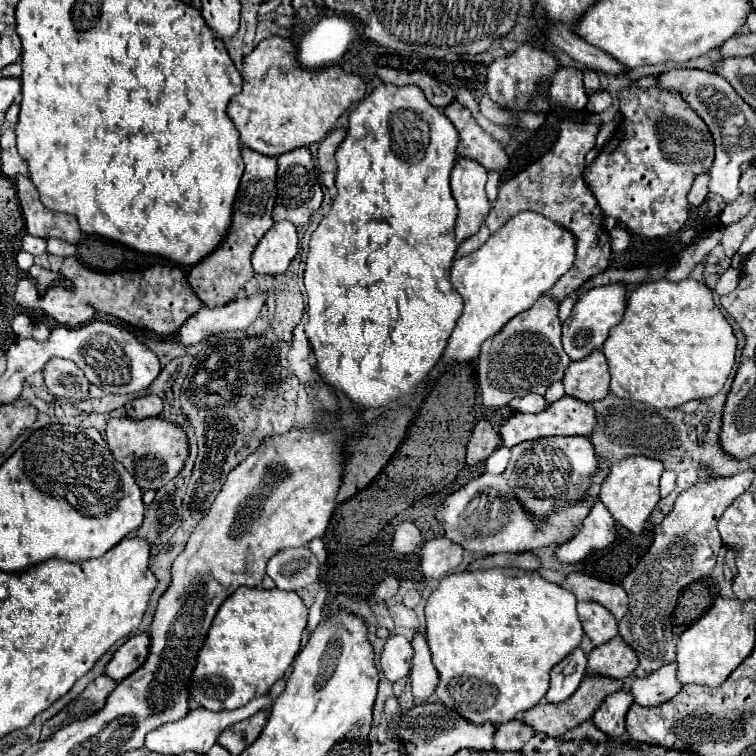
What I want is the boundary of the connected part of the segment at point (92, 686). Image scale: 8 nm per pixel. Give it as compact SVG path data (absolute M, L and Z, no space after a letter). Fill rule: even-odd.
M98 676L94 682L90 682L86 686L86 690L76 698L72 700L66 710L58 712L56 716L52 716L46 724L44 724L44 730L42 730L42 740L46 736L50 736L52 732L56 732L56 728L62 728L62 726L68 726L70 722L76 722L76 720L86 720L90 714L94 714L96 710L102 708L106 696L114 690L116 682L112 682L110 678L106 676Z

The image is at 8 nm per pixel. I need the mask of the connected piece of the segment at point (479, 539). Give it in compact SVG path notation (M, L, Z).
M600 464L598 472L594 474L590 492L582 502L572 504L570 508L564 508L562 512L556 512L548 522L540 524L534 522L526 512L522 512L522 506L514 496L510 496L510 486L502 476L490 476L484 474L472 482L468 482L464 488L454 492L446 498L444 510L438 512L438 520L444 524L446 536L454 540L456 544L462 544L464 550L480 552L480 554L498 554L498 552L526 552L532 548L544 548L550 544L562 544L570 540L570 534L576 532L580 522L588 516L592 504L598 500L600 484L604 476L608 474L608 466Z

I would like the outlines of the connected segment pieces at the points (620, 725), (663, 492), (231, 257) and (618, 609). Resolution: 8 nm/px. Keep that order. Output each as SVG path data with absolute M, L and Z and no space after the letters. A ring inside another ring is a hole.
M620 690L620 692L614 692L610 696L604 698L604 702L600 704L600 708L594 712L592 716L592 722L606 734L606 736L612 736L612 738L618 738L618 736L624 736L626 728L624 728L624 716L630 708L632 700L630 700L630 694Z
M664 470L660 478L660 496L662 498L668 496L674 490L674 482L676 482L676 473L671 470Z
M242 146L242 158L244 158L246 170L242 174L240 188L234 200L232 224L226 232L226 238L214 252L210 252L206 258L202 258L198 264L194 264L188 270L190 286L198 292L198 298L206 306L228 304L240 294L240 288L244 288L244 284L254 276L254 270L250 266L250 256L258 240L272 226L270 214L276 200L276 158L262 156L260 152L254 152L246 146Z
M572 572L568 574L566 582L562 582L562 586L566 586L578 600L600 602L604 608L612 612L616 620L622 620L624 614L628 612L628 596L622 584L590 578L588 574L582 572Z

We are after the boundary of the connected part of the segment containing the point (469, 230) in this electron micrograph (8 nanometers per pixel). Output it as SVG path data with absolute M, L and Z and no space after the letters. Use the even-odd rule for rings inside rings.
M458 158L450 180L450 188L458 204L458 218L454 232L458 244L474 236L480 230L486 214L490 212L490 202L486 198L484 184L486 184L486 170L480 164Z

